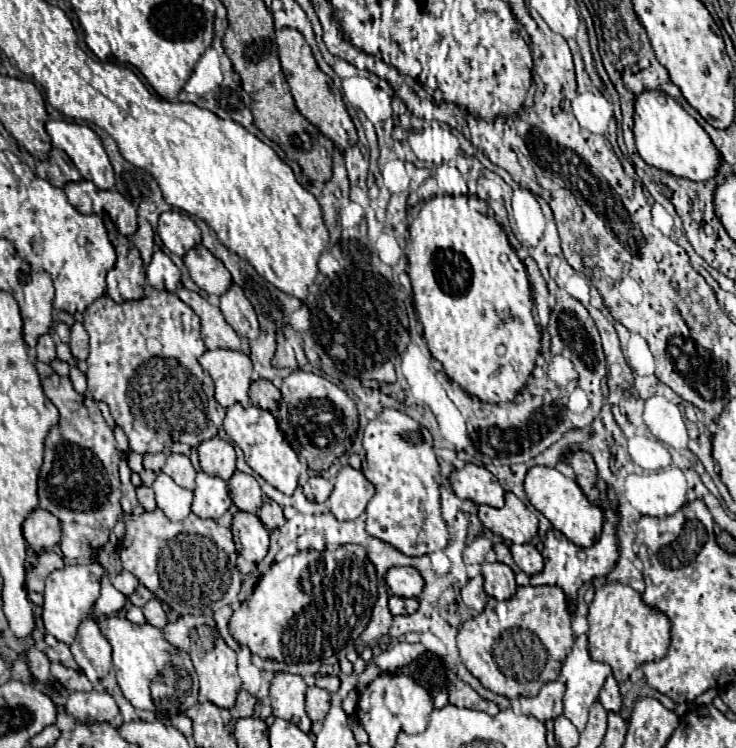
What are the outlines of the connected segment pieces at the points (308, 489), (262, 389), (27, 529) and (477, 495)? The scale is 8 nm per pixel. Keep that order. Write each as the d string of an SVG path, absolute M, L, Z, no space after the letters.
M314 476L310 478L306 484L304 484L304 494L308 500L312 502L318 502L318 504L324 504L332 492L332 482L322 478L322 476Z
M256 380L250 386L250 402L256 408L274 412L280 404L280 390L268 380Z
M36 508L22 524L24 538L32 548L50 548L60 542L60 520L42 508Z
M466 464L452 472L450 482L460 500L472 500L474 504L488 504L494 508L504 506L504 488L484 466Z

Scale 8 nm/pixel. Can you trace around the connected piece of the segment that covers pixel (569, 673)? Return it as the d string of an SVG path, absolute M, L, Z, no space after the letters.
M576 638L574 648L562 666L562 678L566 680L564 716L578 728L578 732L584 730L588 710L598 700L598 692L610 674L612 670L608 664L590 658L588 638Z

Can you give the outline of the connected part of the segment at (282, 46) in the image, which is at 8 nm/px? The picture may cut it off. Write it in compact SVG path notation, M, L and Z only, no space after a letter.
M282 28L280 32L276 32L276 44L278 44L278 58L282 64L282 72L286 76L290 92L294 96L298 112L310 124L314 124L326 138L330 138L338 148L346 150L346 148L354 146L358 142L358 136L356 136L356 128L346 112L342 94L338 90L334 90L332 80L318 68L304 36L294 28Z

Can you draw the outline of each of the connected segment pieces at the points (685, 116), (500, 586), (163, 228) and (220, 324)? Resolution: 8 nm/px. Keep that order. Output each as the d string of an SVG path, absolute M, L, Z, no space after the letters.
M662 90L642 92L634 100L634 142L640 158L660 170L666 170L678 178L688 180L708 180L716 174L720 154L714 148L710 136L702 130L702 126L670 96Z
M502 562L482 564L482 576L484 576L484 590L488 596L496 600L508 600L516 596L518 586L514 582L514 572Z
M164 212L158 222L158 236L164 246L178 256L184 256L202 242L200 228L182 212Z
M180 286L176 290L176 296L200 316L200 320L202 320L202 340L204 340L208 350L216 350L216 348L240 350L240 338L232 330L232 326L228 326L228 322L224 320L218 306L210 304L200 294L186 290L184 286Z

